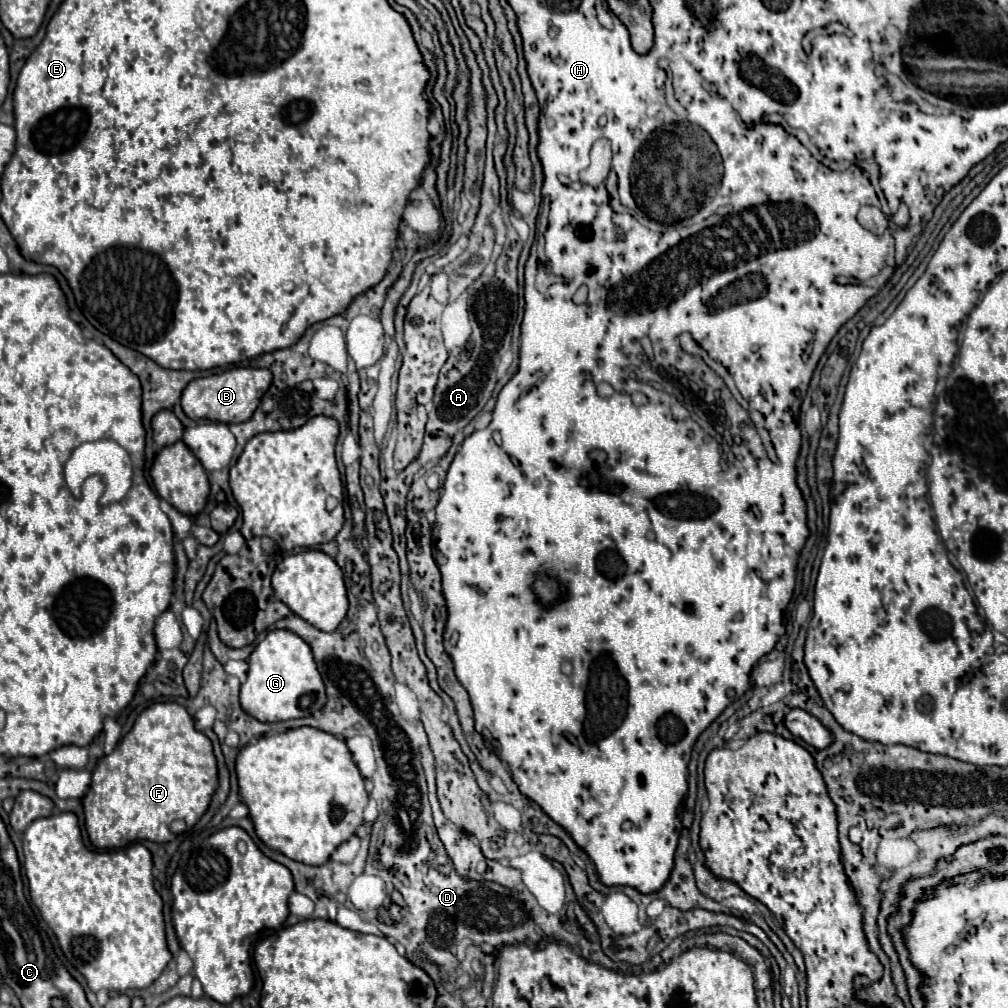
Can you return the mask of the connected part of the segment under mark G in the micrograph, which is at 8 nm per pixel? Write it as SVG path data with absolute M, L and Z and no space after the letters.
M272 630L248 660L248 680L242 684L242 708L260 722L306 718L326 704L324 680L316 668L312 648L290 630Z

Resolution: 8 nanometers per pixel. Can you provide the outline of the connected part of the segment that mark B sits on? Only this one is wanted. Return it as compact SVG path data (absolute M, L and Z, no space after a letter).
M232 368L222 374L196 378L182 396L182 410L192 420L214 420L224 424L240 424L252 418L264 392L272 384L272 374L266 368Z

